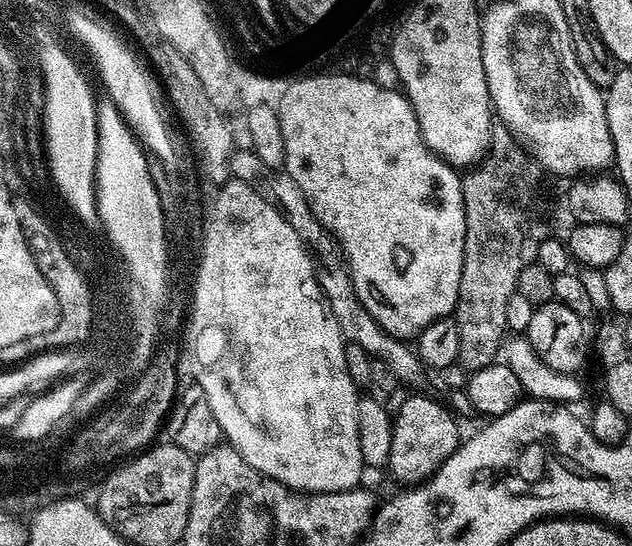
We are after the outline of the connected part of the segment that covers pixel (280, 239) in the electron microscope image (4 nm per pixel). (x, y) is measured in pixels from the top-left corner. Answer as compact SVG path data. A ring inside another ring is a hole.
M241 185L227 186L218 197L217 204L212 205L212 212L209 215L209 246L215 246L211 249L211 258L207 258L207 266L203 266L203 278L199 278L199 310L195 310L195 323L193 330L195 339L199 341L195 345L194 367L198 367L199 378L203 378L202 386L207 386L205 392L205 400L209 400L209 408L213 408L213 416L217 416L217 424L221 424L221 432L225 439L226 445L232 446L234 450L241 456L241 460L245 460L245 464L249 464L253 468L257 468L257 472L261 472L265 476L269 476L273 480L277 480L281 484L285 484L291 490L302 490L305 494L328 494L329 492L341 492L342 490L353 490L360 485L359 482L365 473L363 457L361 456L361 440L357 436L357 404L361 397L360 387L355 385L354 380L349 376L347 365L345 364L345 348L348 341L343 337L341 332L341 324L337 324L337 316L333 316L333 308L329 308L327 297L323 295L321 284L315 275L317 263L311 256L306 243L303 242L301 236L290 227L282 212L273 203L267 202L258 194L251 186L243 187Z

